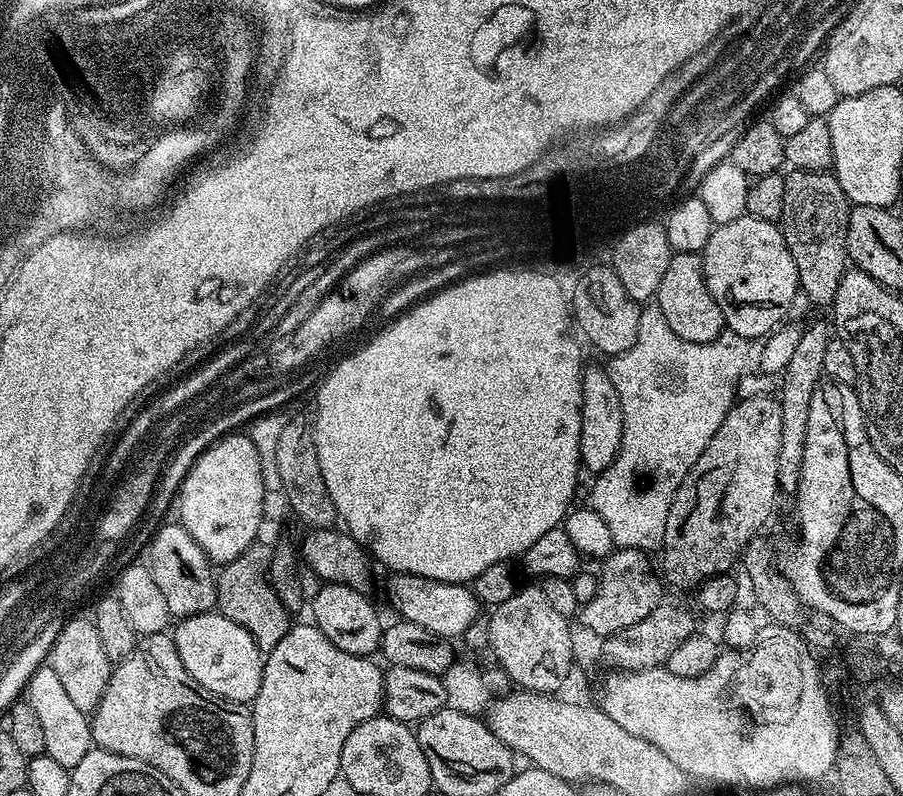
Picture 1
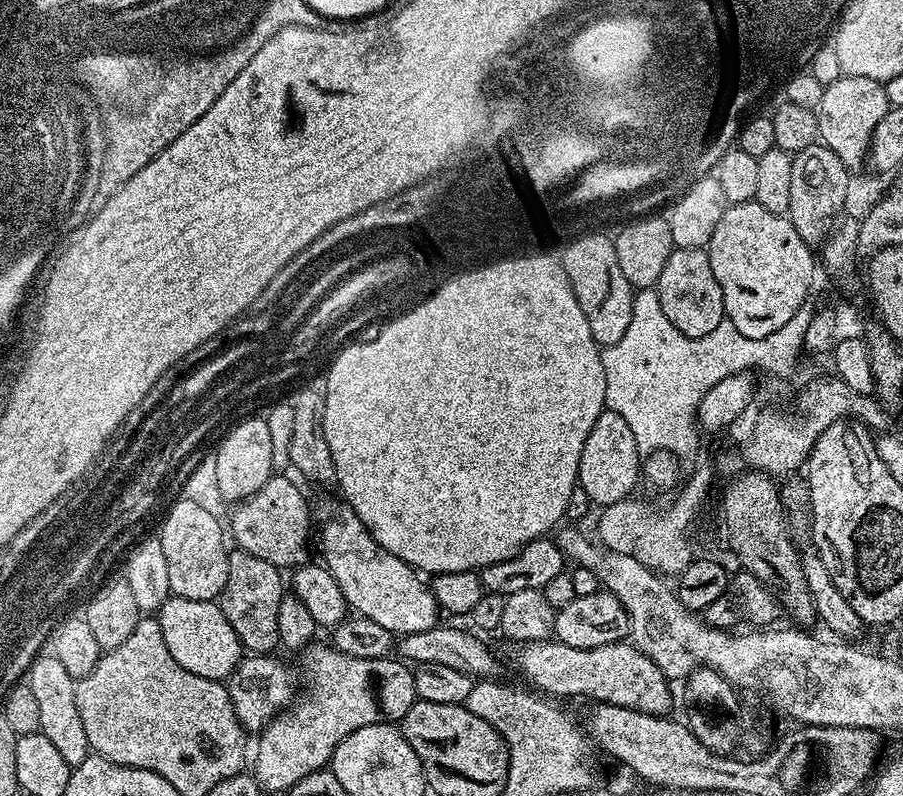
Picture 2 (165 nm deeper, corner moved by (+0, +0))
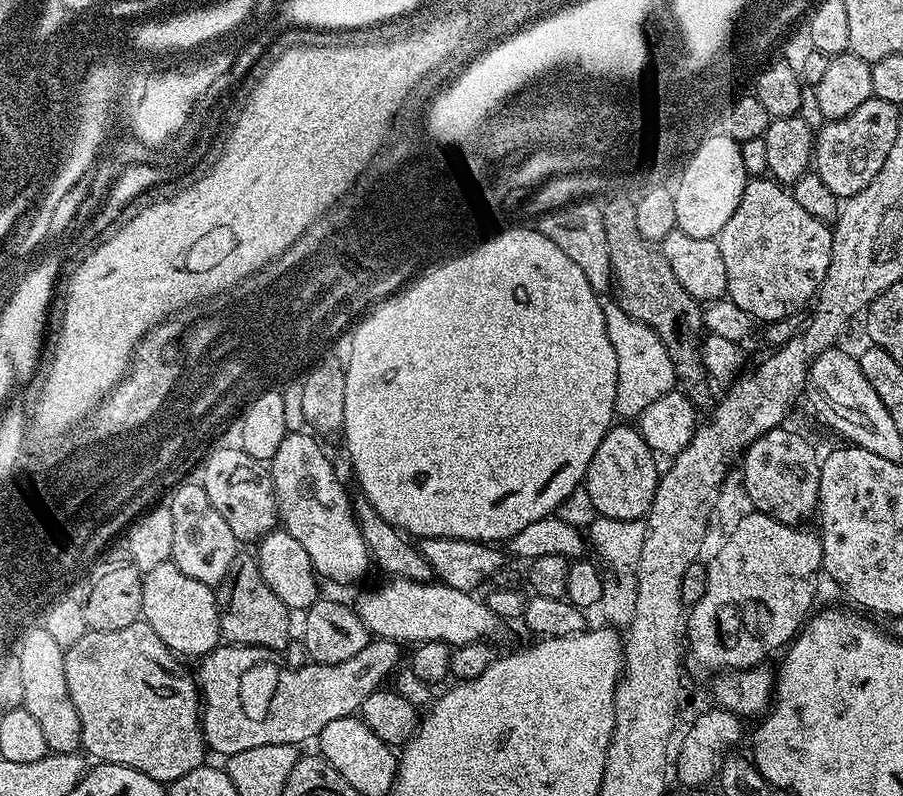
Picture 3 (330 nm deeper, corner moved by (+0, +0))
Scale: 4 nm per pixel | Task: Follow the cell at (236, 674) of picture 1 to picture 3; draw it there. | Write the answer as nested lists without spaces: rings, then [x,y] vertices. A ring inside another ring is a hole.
[[[171,562],[143,573],[142,618],[174,654],[203,658],[221,643],[220,609],[213,585],[198,582]]]

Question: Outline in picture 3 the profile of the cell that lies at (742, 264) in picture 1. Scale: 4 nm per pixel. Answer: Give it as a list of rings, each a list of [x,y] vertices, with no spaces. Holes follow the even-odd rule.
[[[752,178],[744,188],[738,210],[734,210],[730,222],[722,226],[718,243],[722,250],[722,262],[726,262],[727,299],[742,306],[753,321],[771,322],[789,319],[796,314],[792,312],[798,311],[804,303],[807,305],[820,291],[820,284],[830,266],[832,230],[825,221],[806,214],[785,185],[771,178]]]

